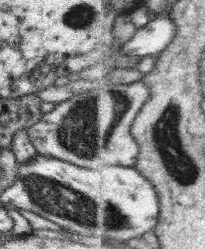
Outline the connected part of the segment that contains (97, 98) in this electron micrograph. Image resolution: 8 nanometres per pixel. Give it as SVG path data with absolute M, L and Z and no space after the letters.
M98 75L89 91L79 95L75 94L71 99L56 104L52 111L42 114L41 119L27 127L25 131L29 135L29 141L41 155L56 157L84 168L114 165L136 167L141 147L133 135L132 129L135 120L151 98L151 86L143 79L124 82L120 78Z

